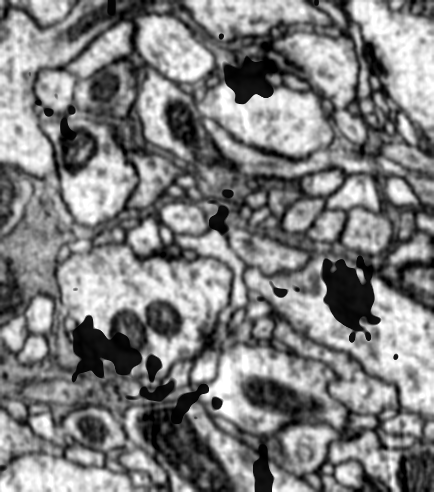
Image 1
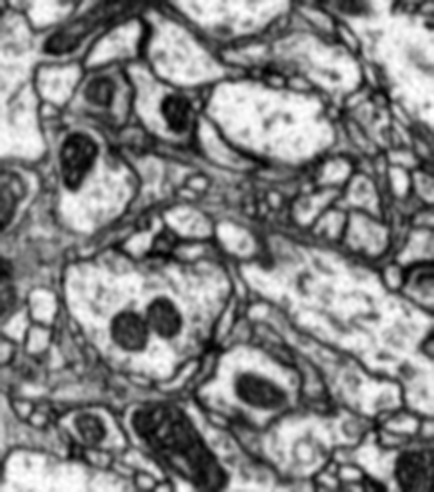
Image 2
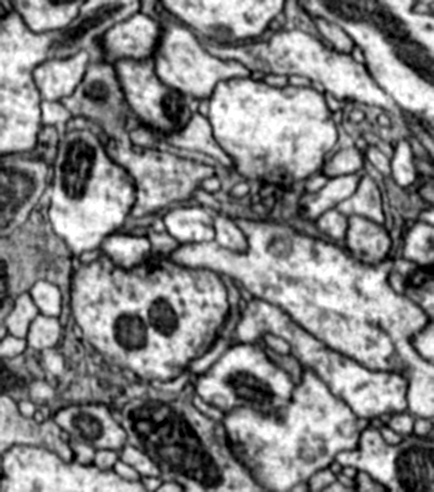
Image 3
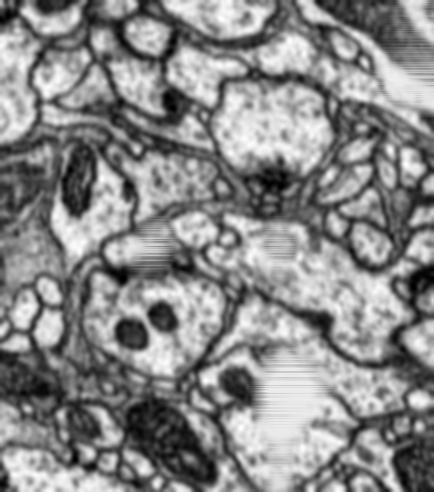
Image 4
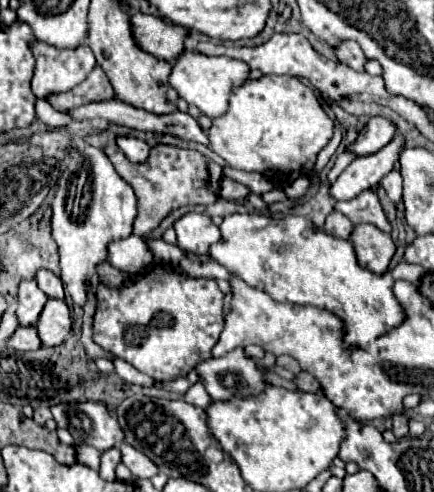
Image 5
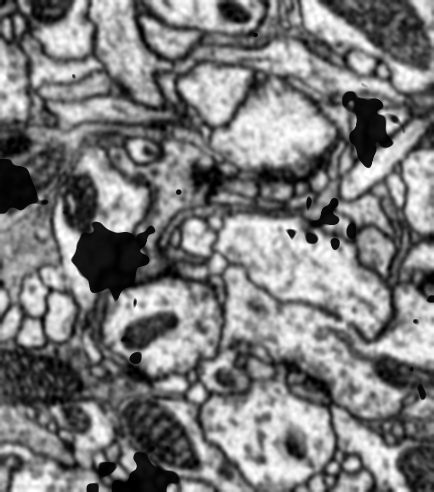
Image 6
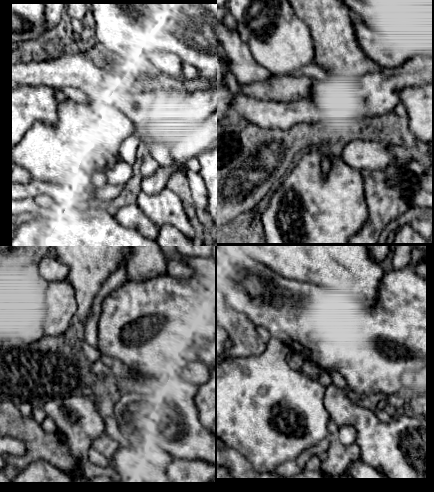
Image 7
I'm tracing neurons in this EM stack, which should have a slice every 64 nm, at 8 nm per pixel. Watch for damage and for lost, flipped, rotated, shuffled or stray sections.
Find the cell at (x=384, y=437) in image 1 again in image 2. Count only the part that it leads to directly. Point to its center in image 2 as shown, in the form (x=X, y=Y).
(x=391, y=441)

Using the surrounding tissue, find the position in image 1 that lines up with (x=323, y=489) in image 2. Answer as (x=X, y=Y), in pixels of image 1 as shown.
(x=323, y=489)

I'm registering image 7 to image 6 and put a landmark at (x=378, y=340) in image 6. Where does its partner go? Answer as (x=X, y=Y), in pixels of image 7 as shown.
(x=373, y=317)

